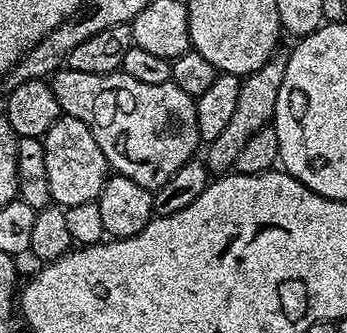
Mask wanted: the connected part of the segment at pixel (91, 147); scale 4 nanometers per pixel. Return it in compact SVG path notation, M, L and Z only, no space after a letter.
M61 115L42 139L52 204L59 205L65 210L82 203L99 201L100 192L108 181L110 169L106 162L106 154L102 154L98 142L94 142L94 134L90 134L86 122L78 122L78 118L73 116Z

